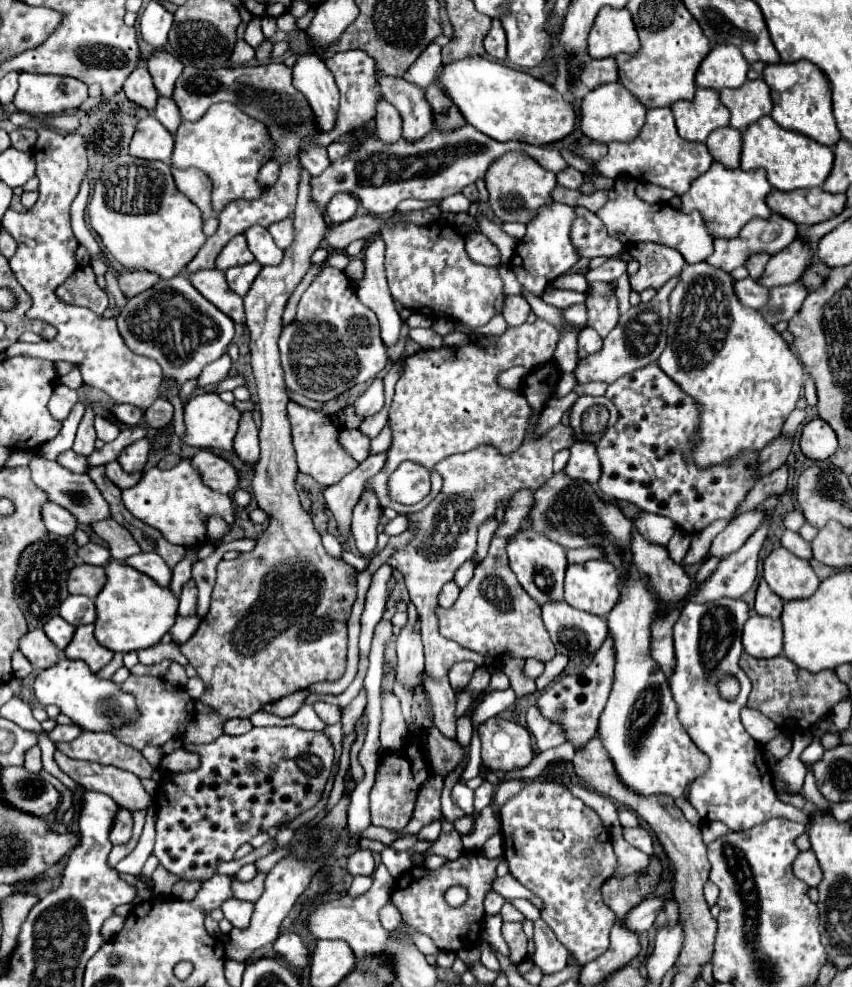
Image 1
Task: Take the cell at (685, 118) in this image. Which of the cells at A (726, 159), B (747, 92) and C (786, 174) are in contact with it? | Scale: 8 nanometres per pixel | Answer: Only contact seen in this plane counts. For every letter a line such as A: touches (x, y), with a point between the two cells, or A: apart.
A: touches (715, 130)
B: touches (725, 106)
C: apart

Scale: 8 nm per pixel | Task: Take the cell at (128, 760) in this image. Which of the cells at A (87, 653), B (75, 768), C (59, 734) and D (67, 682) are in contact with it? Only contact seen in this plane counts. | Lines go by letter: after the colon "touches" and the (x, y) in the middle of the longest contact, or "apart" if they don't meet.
A: apart
B: touches (99, 762)
C: touches (69, 740)
D: touches (97, 731)

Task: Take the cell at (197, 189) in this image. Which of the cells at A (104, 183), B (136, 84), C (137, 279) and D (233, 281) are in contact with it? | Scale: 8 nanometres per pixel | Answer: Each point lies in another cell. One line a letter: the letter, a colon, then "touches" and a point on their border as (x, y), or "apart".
A: touches (186, 196)
B: apart
C: apart
D: apart

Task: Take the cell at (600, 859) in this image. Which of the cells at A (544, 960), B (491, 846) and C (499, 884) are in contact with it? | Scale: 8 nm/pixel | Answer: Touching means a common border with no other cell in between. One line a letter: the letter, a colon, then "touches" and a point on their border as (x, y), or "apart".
A: touches (555, 936)
B: touches (503, 843)
C: touches (527, 888)

